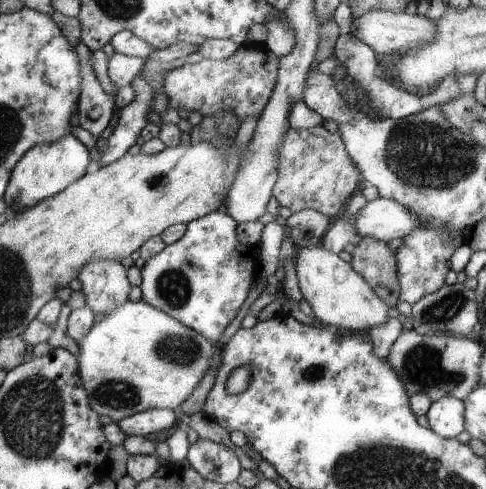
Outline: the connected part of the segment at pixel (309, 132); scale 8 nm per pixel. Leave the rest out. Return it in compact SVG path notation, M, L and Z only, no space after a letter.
M314 125L308 129L295 129L290 127L279 148L278 178L273 188L273 197L279 206L287 206L295 213L302 209L314 209L329 216L332 220L340 214L346 200L358 190L360 186L360 172L354 166L347 148L344 148L344 136L340 131L329 132L324 125Z

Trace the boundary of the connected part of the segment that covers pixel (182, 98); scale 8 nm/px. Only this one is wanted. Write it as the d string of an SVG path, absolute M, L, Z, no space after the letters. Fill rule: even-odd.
M266 44L239 45L234 54L224 60L204 59L197 63L184 63L164 75L163 85L169 96L169 106L185 108L205 116L216 112L236 113L240 124L248 116L260 118L270 102L278 84L280 58L266 48Z

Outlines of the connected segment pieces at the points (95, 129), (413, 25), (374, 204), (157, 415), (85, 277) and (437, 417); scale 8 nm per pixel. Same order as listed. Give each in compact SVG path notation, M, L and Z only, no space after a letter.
M83 40L76 47L83 64L83 98L80 104L80 125L95 137L102 136L115 113L115 96L108 93L92 67L92 50Z
M371 10L370 12L352 19L351 34L371 46L379 57L394 54L400 49L413 49L429 43L436 36L435 22L423 14L397 13L394 11Z
M378 197L361 208L351 220L362 237L387 242L404 238L414 227L419 227L419 217L398 201Z
M148 409L126 417L119 423L128 436L148 436L152 432L170 430L179 420L180 414L172 409Z
M96 259L79 276L89 305L110 316L130 302L132 281L129 269L114 259Z
M452 395L436 400L427 412L430 429L437 435L455 438L466 430L466 404Z

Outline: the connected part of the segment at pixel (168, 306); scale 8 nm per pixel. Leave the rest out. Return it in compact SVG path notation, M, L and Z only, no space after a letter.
M212 211L200 218L191 220L187 224L184 236L166 245L164 250L140 263L141 283L139 284L143 297L142 301L168 313L168 316L179 320L184 326L202 333L209 341L218 343L222 332L234 316L238 314L240 306L248 298L252 282L254 282L254 266L258 264L261 248L258 244L248 244L244 238L238 241L236 227L239 224L228 214Z

